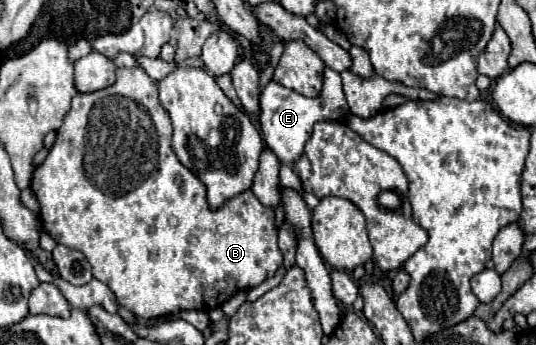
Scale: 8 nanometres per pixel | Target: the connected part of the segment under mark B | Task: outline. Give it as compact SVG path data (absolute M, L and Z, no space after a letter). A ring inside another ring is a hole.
M120 67L120 69L116 69L116 83L112 87L106 87L106 89L94 91L94 93L78 93L72 99L72 107L66 113L62 127L58 129L56 143L52 145L48 157L34 169L32 183L30 183L30 189L34 191L34 195L40 203L42 229L46 229L56 243L60 241L62 245L66 245L70 249L82 251L92 265L94 277L112 289L112 293L116 295L118 303L124 309L132 311L134 315L138 315L142 319L158 319L158 317L166 317L170 313L180 313L184 309L212 311L212 309L220 307L226 299L230 299L236 291L260 285L262 281L272 277L278 271L278 267L282 265L282 253L276 245L278 237L276 237L276 227L274 227L274 209L264 207L254 197L252 191L244 191L242 195L226 201L218 211L210 211L210 207L206 203L206 187L200 183L200 179L196 175L192 175L178 161L178 157L172 151L170 139L172 139L172 123L170 123L168 113L162 109L162 105L158 101L158 85L154 83L154 79L150 79L146 75L146 71L140 67Z

